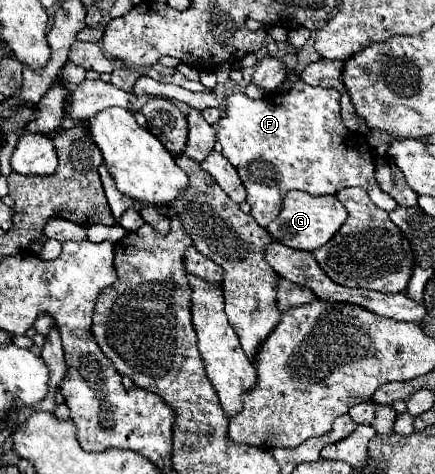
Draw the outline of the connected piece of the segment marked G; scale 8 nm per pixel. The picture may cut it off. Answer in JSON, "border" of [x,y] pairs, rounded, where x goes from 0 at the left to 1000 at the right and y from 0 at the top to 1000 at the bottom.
{"border":[[[664,403],[651,420],[637,462],[614,475],[614,487],[628,504],[637,504],[641,513],[660,521],[724,530],[738,517],[747,517],[784,483],[793,462],[798,462],[798,441],[770,411],[715,416],[710,407],[697,407],[697,403]]]}

